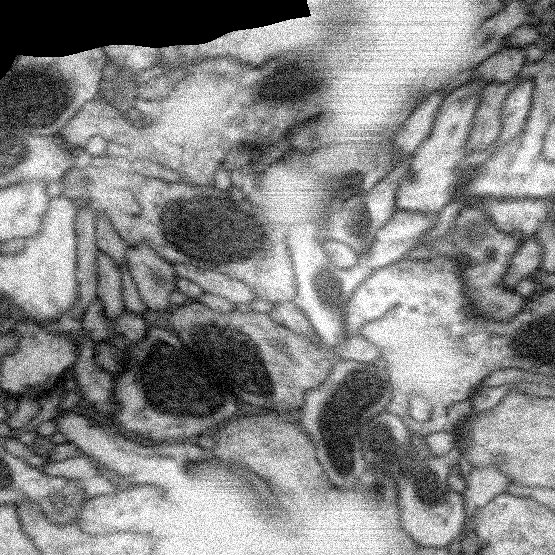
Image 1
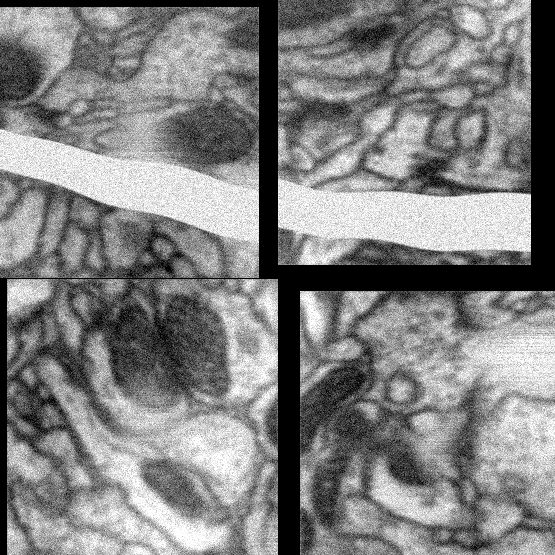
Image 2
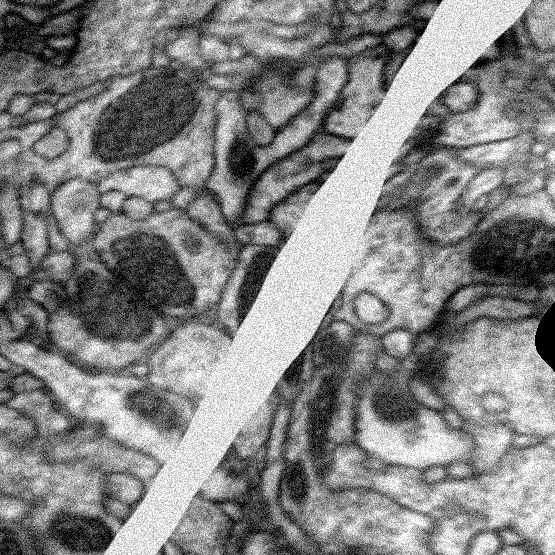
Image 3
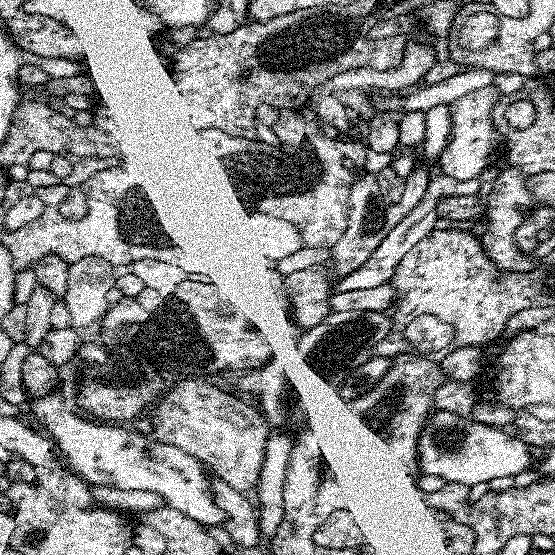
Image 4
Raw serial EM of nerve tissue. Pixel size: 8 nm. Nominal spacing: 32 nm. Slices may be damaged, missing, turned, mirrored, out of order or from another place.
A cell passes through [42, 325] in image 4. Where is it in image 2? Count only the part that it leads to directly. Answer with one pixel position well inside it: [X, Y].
[75, 246]

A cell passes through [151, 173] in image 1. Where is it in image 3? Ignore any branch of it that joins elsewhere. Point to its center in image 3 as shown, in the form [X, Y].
[72, 99]

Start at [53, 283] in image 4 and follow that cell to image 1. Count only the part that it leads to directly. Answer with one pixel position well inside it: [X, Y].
[111, 242]

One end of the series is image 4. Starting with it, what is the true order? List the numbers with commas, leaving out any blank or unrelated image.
4, 3, 2, 1

